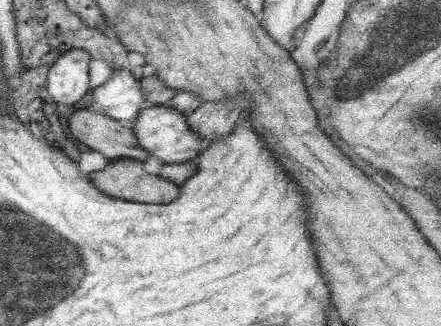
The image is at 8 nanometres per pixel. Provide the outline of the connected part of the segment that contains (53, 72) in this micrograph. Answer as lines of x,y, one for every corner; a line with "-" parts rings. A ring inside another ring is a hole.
81,49
66,50
46,72
47,95
57,106
77,103
89,90
88,52

